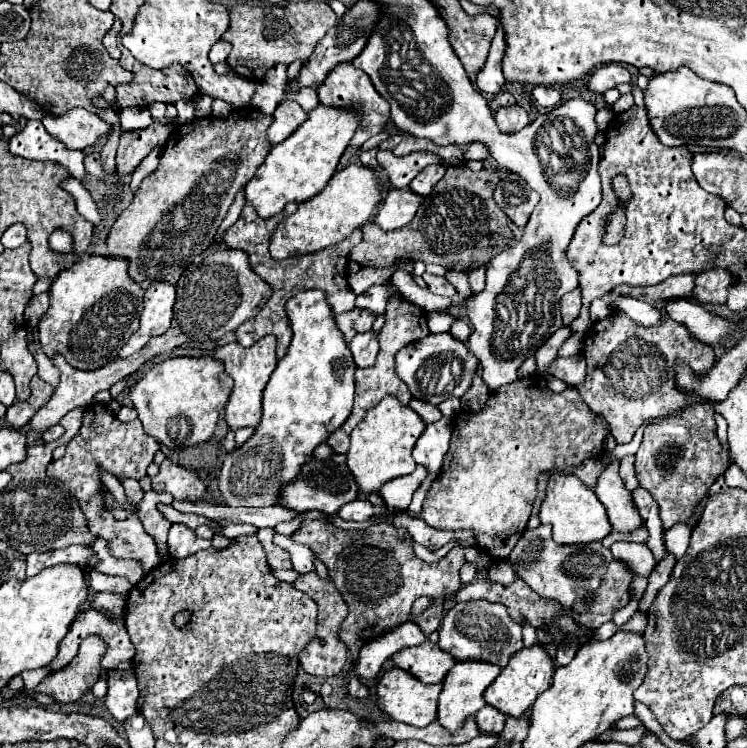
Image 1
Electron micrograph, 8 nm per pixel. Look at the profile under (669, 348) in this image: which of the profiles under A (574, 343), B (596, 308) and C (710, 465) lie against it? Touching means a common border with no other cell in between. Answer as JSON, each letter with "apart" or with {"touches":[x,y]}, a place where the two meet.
{"A":{"touches":[582,343]},"B":{"touches":[603,317]},"C":{"touches":[670,414]}}

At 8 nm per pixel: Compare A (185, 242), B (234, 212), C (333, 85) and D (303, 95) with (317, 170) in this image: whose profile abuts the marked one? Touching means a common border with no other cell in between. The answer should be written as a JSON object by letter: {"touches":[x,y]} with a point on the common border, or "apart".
{"A":{"touches":[258,167]},"B":{"touches":[244,195]},"C":{"touches":[347,106]},"D":{"touches":[313,107]}}

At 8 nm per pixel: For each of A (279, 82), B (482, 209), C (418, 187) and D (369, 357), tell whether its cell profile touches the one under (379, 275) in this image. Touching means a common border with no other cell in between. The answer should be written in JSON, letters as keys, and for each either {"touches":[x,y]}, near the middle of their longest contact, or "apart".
{"A":"apart","B":{"touches":[378,266]},"C":"apart","D":"apart"}

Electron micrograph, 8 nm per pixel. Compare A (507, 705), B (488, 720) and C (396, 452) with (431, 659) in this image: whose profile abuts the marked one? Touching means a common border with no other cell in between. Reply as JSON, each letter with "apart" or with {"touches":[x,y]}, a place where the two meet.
{"A":"apart","B":"apart","C":"apart"}

